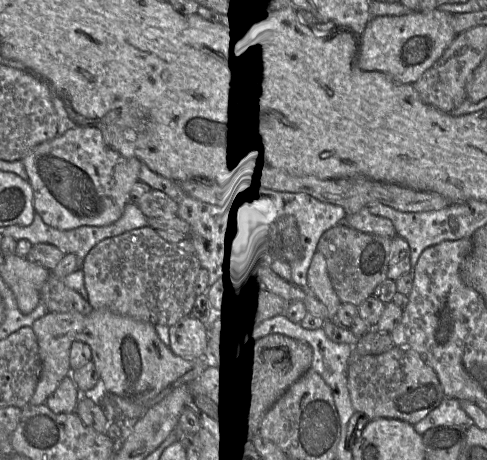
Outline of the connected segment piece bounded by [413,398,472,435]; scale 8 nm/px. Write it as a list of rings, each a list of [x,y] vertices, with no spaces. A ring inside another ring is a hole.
[[[445,398],[437,408],[431,411],[420,422],[413,425],[415,431],[422,435],[436,427],[470,426],[470,417],[460,406],[459,400]]]

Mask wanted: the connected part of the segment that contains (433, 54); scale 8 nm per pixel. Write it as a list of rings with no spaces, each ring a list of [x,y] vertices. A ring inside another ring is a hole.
[[[439,9],[410,12],[402,16],[371,18],[358,44],[357,67],[364,72],[378,71],[392,77],[400,84],[414,84],[430,69],[449,48],[457,34],[451,25],[454,16]]]

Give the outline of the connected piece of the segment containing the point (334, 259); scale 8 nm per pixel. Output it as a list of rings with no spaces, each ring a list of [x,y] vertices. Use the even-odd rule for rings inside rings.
[[[339,224],[322,236],[320,253],[325,260],[326,275],[338,299],[339,307],[352,306],[355,310],[371,299],[375,290],[387,278],[390,261],[390,241],[371,236]]]

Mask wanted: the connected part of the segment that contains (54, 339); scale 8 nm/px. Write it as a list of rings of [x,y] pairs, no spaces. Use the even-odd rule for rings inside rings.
[[[92,310],[88,315],[79,312],[47,312],[31,326],[37,338],[42,369],[31,405],[39,405],[57,389],[71,372],[69,352],[73,341],[89,345],[91,361],[107,392],[137,403],[154,404],[168,389],[190,370],[194,359],[185,359],[173,353],[159,338],[151,322],[134,319],[108,310]]]

